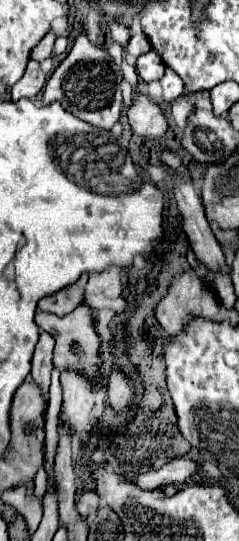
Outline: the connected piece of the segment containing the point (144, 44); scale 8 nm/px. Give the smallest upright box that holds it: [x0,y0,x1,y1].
[126,16,152,64]

